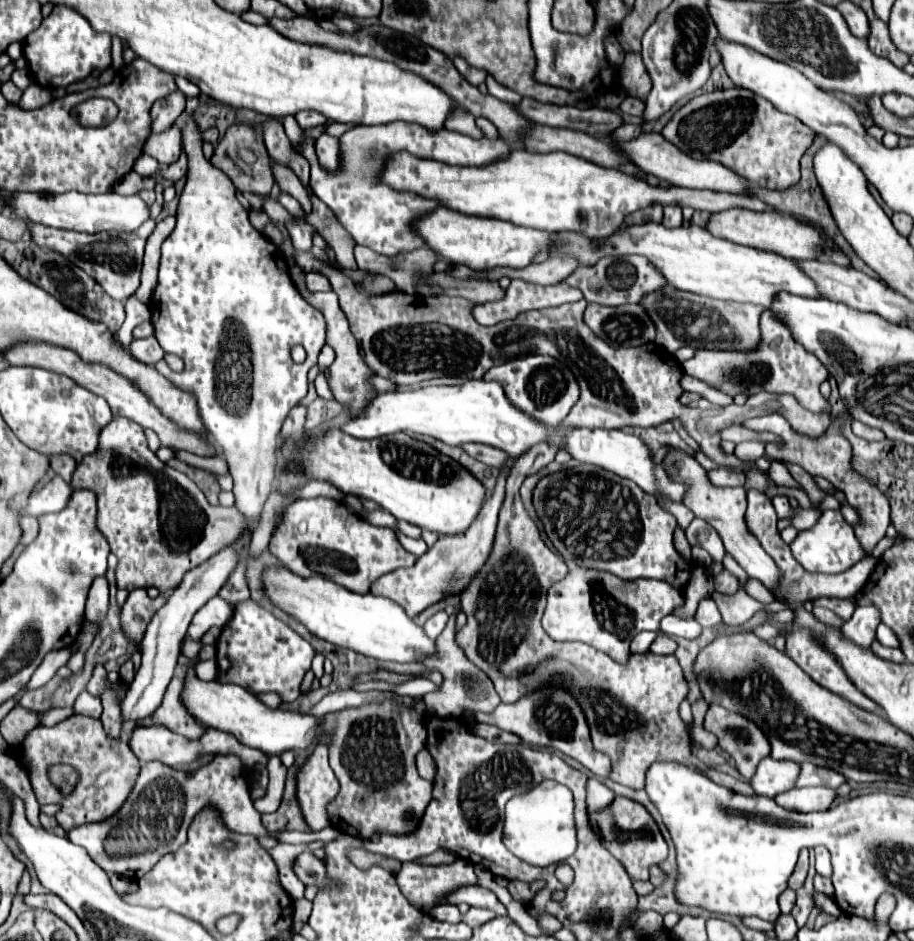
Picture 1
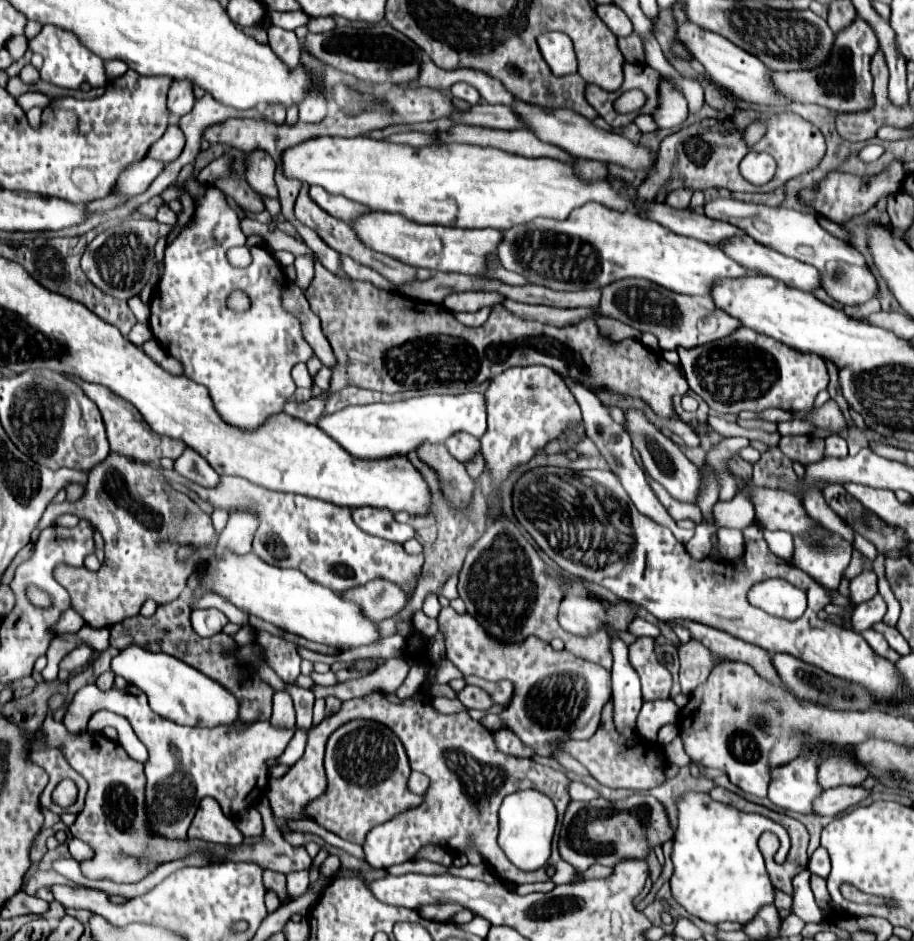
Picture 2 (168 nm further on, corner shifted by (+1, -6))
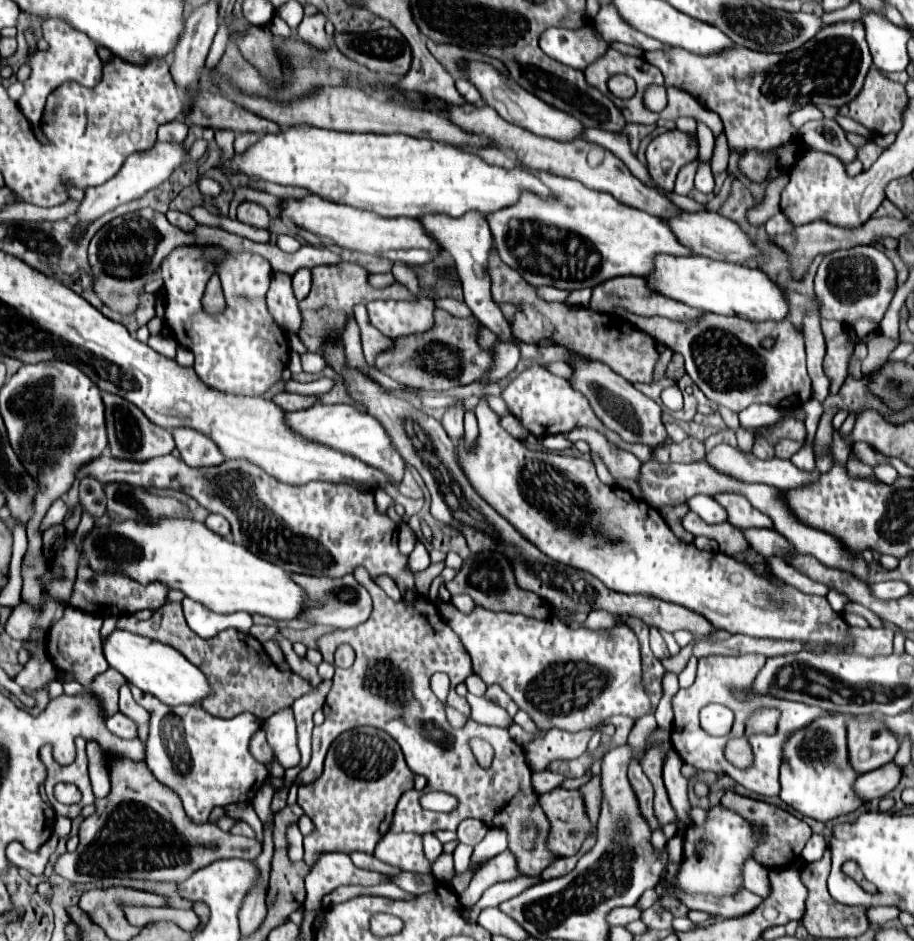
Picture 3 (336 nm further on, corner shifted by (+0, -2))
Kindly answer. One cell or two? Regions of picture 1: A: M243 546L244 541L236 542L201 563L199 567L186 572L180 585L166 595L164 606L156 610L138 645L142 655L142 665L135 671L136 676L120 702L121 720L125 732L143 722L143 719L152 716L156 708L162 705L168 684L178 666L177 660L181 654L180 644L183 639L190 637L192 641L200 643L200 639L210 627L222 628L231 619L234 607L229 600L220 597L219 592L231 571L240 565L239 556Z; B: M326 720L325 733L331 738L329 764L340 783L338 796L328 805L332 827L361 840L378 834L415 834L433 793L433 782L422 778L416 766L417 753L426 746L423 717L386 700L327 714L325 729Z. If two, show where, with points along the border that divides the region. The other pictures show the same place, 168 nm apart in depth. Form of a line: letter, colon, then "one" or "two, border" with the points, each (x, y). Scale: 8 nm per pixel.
A: two, border (218, 594), (216, 593), (212, 596), (193, 615), (187, 626), (187, 636)
B: one

